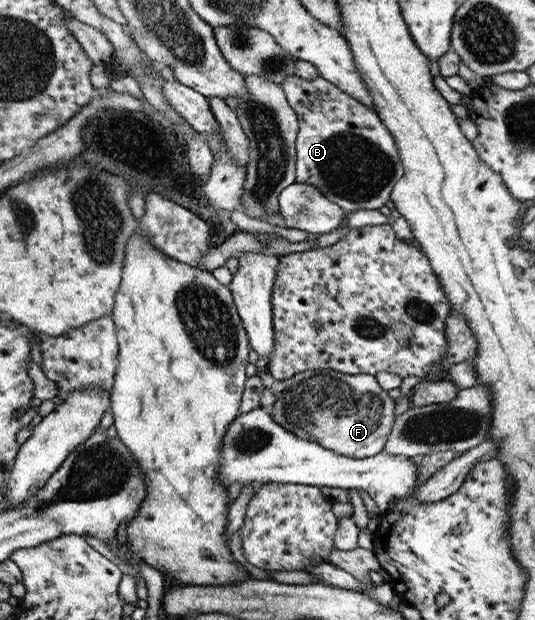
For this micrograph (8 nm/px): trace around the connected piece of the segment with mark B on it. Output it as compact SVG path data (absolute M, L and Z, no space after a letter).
M296 75L289 76L281 82L280 87L288 105L295 111L298 122L294 181L313 185L345 213L361 209L378 210L383 206L389 200L392 186L401 178L402 166L393 137L376 113L319 76L313 80L303 80Z

